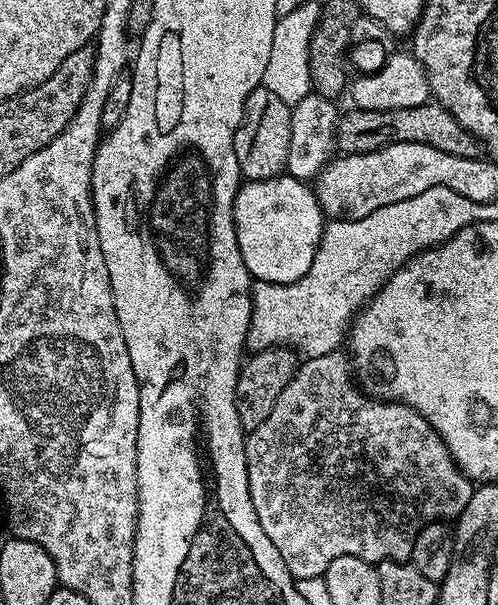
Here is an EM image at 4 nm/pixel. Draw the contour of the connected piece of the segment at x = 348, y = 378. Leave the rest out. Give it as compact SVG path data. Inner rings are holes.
M340 350L327 353L323 357L305 359L298 366L287 389L279 393L279 401L275 401L275 409L271 409L267 421L263 421L259 429L248 432L245 456L247 481L251 489L251 505L255 505L255 513L259 517L259 525L263 525L263 533L267 533L267 537L271 537L272 543L275 544L275 549L279 549L279 557L283 557L283 565L287 565L294 580L316 575L324 576L327 565L331 565L335 557L350 555L374 565L382 563L384 559L408 560L413 553L415 537L426 522L456 519L469 503L475 488L474 482L462 473L461 468L451 457L450 449L427 419L406 403L395 403L365 394L351 374L350 356Z

